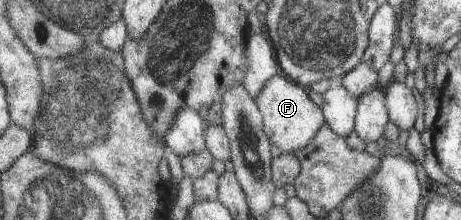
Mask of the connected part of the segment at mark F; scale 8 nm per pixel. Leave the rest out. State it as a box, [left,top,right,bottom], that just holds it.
[256,70,326,153]

